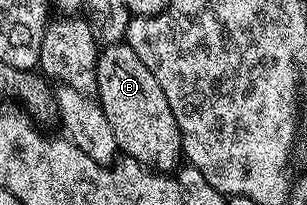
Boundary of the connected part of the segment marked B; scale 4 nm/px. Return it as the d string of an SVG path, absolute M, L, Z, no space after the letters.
M128 42L100 49L95 94L107 122L111 122L118 149L128 159L138 160L158 174L172 173L182 163L181 131L175 122L175 114L171 114L167 97L159 87L159 82L155 82L155 74L151 74L151 70L139 62Z

